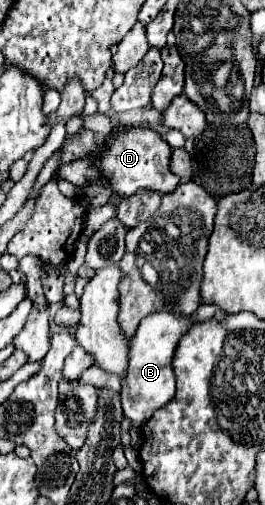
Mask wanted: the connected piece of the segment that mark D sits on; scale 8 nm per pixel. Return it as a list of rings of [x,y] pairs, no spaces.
[[[128,127],[120,131],[116,139],[112,139],[108,147],[100,153],[98,165],[104,171],[104,179],[108,181],[112,191],[120,197],[134,195],[138,189],[148,189],[164,195],[172,193],[180,185],[180,179],[172,175],[172,171],[168,171],[168,151],[172,151],[170,145],[156,131]]]

